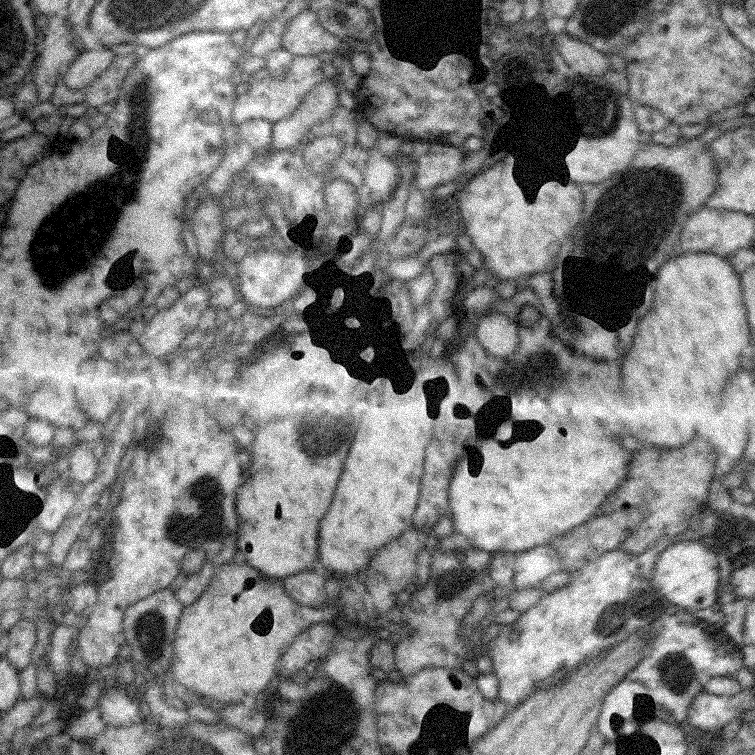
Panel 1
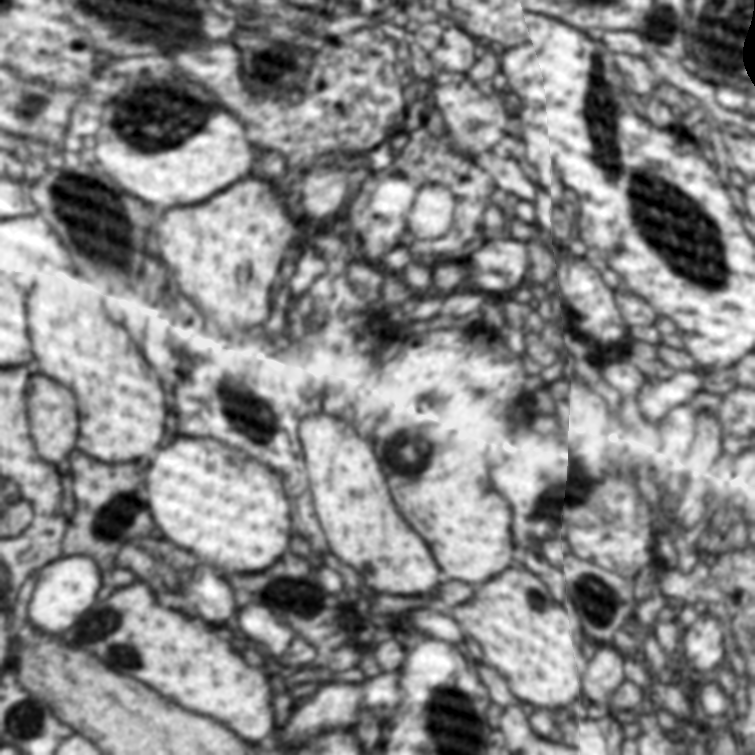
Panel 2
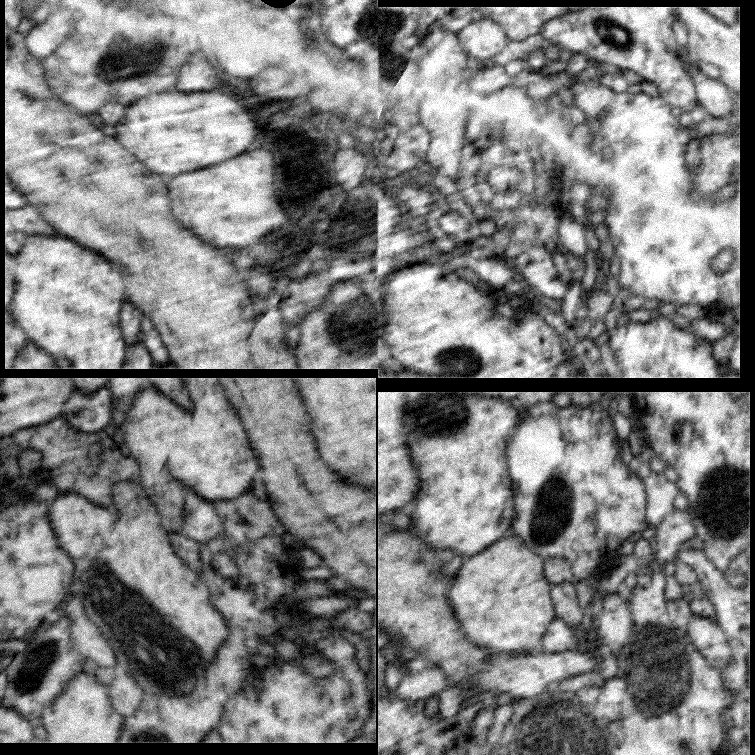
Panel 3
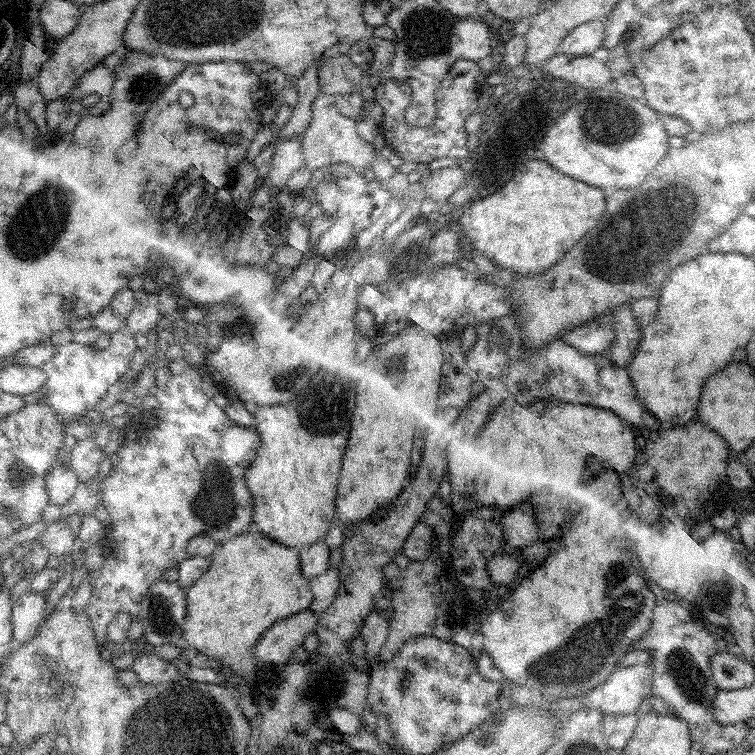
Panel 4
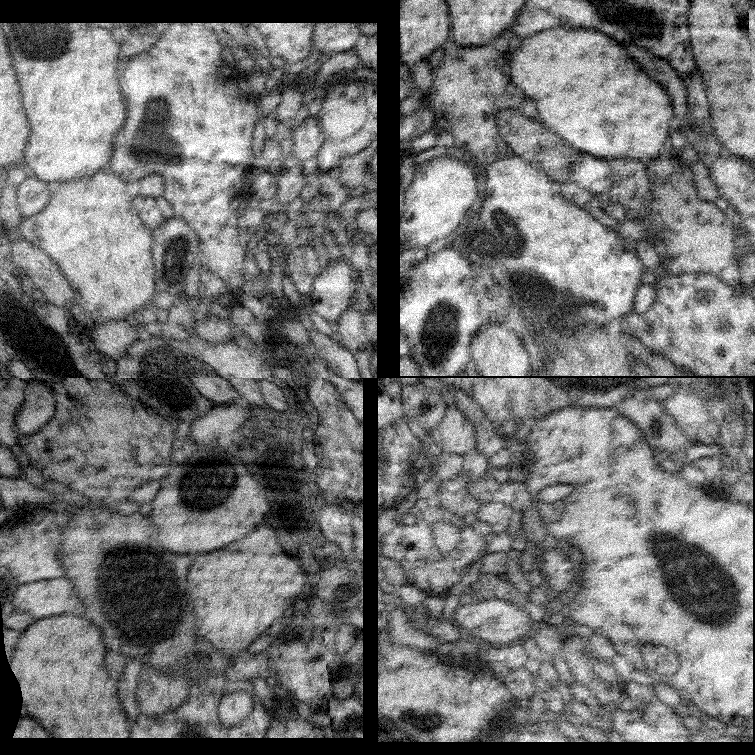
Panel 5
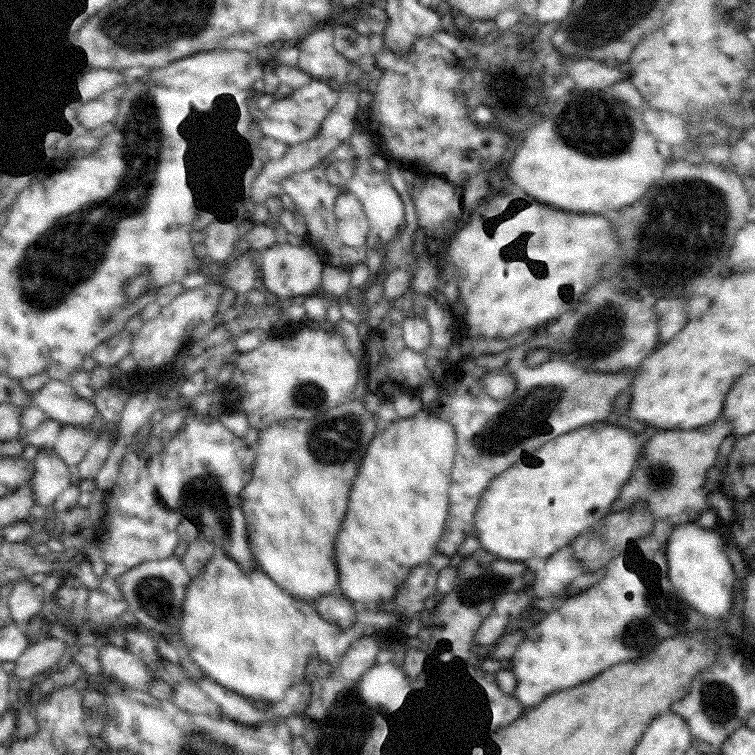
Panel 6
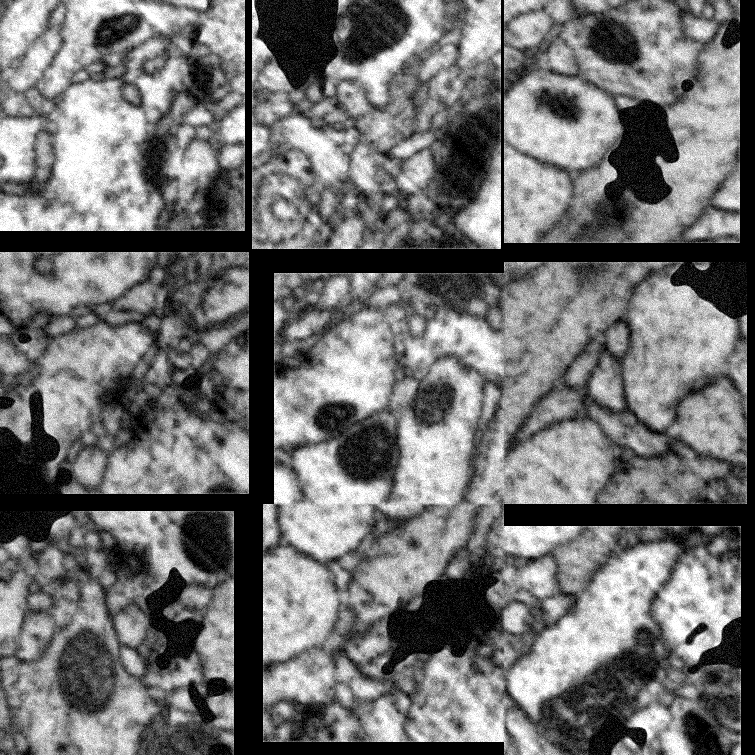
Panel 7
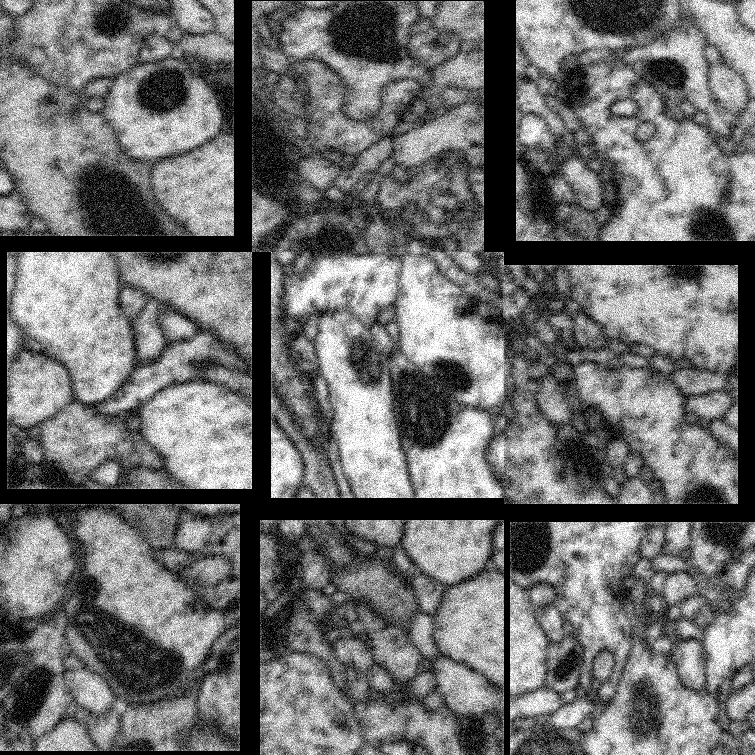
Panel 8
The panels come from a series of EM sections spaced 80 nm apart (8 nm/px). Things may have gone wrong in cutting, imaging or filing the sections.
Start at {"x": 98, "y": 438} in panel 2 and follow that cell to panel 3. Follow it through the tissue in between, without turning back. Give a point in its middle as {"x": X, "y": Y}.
{"x": 70, "y": 299}

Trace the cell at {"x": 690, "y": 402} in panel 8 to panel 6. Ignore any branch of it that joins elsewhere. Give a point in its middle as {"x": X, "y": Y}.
{"x": 57, "y": 400}

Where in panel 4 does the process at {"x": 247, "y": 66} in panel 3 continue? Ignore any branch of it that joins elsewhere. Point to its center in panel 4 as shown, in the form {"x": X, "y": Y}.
{"x": 584, "y": 40}

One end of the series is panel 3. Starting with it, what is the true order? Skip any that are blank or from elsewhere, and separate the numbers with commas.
3, 7, 8, 4, 5, 1, 6, 2

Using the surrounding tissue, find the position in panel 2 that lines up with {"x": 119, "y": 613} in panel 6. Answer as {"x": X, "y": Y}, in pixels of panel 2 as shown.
{"x": 623, "y": 637}

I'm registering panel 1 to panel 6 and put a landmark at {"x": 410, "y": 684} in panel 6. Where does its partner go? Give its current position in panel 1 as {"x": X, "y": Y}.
{"x": 376, "y": 679}

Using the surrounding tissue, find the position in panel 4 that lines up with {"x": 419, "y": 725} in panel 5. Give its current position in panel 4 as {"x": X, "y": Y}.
{"x": 290, "y": 385}

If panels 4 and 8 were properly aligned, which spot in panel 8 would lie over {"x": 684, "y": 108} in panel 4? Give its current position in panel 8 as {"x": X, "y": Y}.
{"x": 93, "y": 72}

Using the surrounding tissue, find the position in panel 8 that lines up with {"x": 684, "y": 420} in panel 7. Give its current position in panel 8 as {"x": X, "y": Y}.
{"x": 66, "y": 387}

